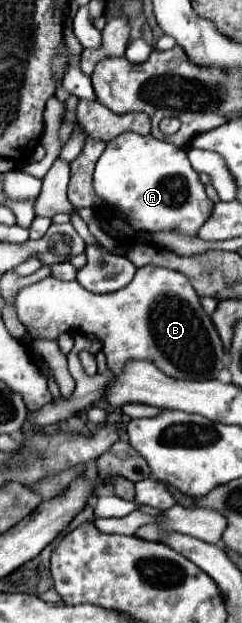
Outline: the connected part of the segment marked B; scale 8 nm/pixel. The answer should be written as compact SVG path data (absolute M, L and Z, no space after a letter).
M142 266L136 270L134 280L110 294L94 294L82 288L76 280L64 282L58 278L44 278L32 286L26 286L16 296L16 310L20 322L26 326L28 334L38 340L58 340L64 332L84 332L94 334L104 342L104 354L108 368L118 374L128 360L148 360L154 362L164 374L172 378L216 378L224 368L224 346L210 320L210 316L200 306L200 296L194 294L190 280L184 274L166 270L160 266Z

